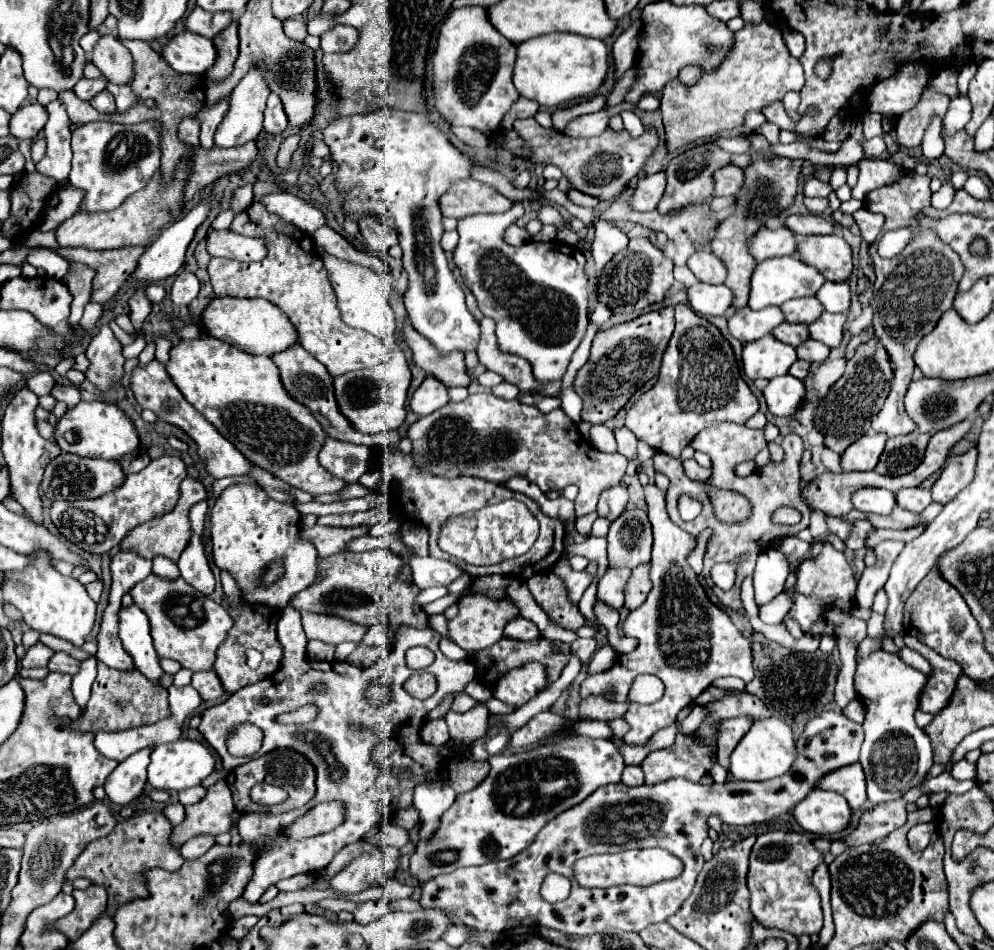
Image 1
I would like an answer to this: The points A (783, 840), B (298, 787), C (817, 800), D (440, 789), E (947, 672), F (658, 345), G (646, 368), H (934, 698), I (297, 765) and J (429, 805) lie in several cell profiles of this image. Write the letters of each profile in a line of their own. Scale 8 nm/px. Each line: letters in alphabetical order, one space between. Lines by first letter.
A
B I
C
D J
E H
F G

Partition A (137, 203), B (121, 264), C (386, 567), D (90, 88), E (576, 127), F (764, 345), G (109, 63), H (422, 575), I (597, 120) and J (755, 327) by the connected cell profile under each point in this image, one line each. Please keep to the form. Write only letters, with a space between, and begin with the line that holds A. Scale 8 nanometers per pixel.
A
B
C
D
E I
F
G
H
J

